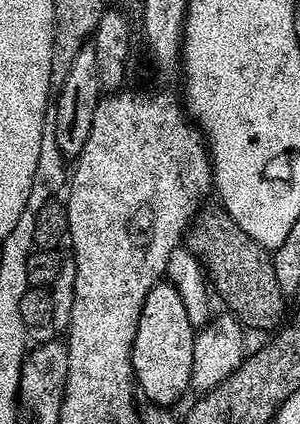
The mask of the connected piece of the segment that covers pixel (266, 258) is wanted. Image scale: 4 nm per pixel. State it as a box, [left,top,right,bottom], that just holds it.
[184,205,284,329]

